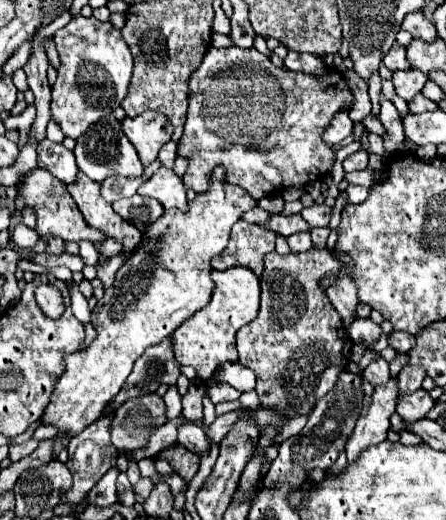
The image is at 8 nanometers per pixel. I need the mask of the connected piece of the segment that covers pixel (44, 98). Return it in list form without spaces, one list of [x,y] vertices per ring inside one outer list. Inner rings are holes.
[[[43,43],[31,53],[23,69],[27,73],[27,83],[35,95],[35,107],[37,107],[37,115],[29,129],[27,141],[35,139],[35,143],[41,143],[45,139],[45,127],[49,123],[49,103],[51,103],[51,87],[47,83],[47,55]]]

